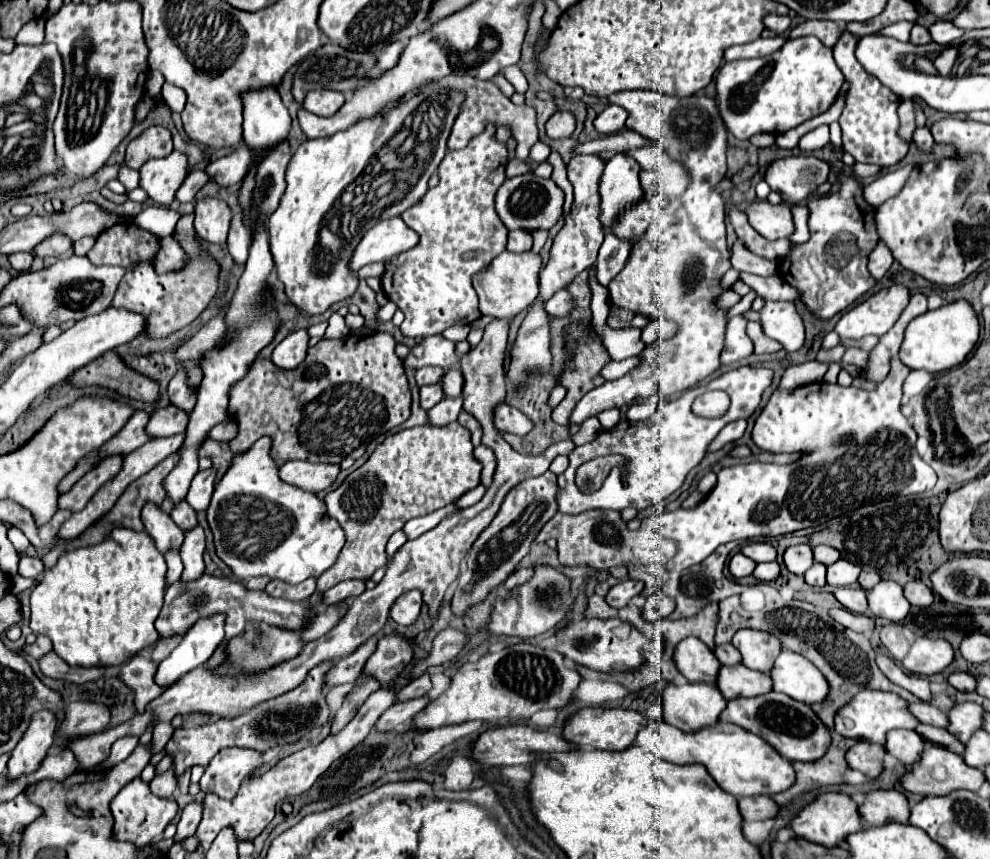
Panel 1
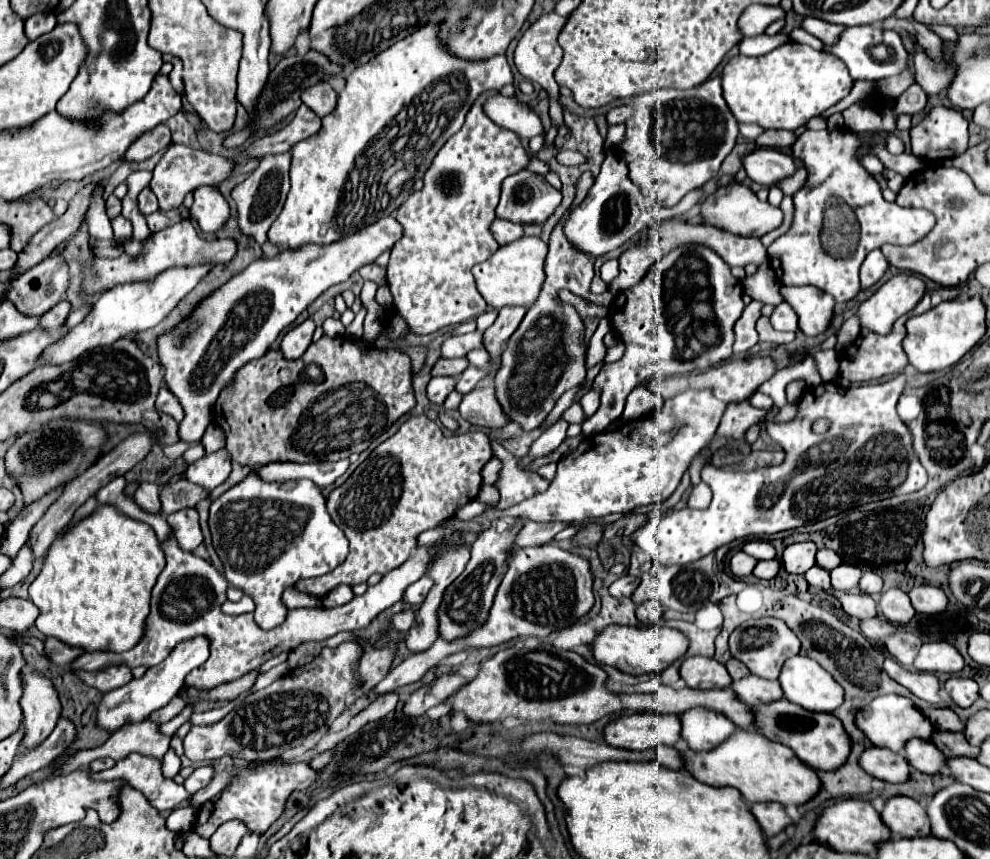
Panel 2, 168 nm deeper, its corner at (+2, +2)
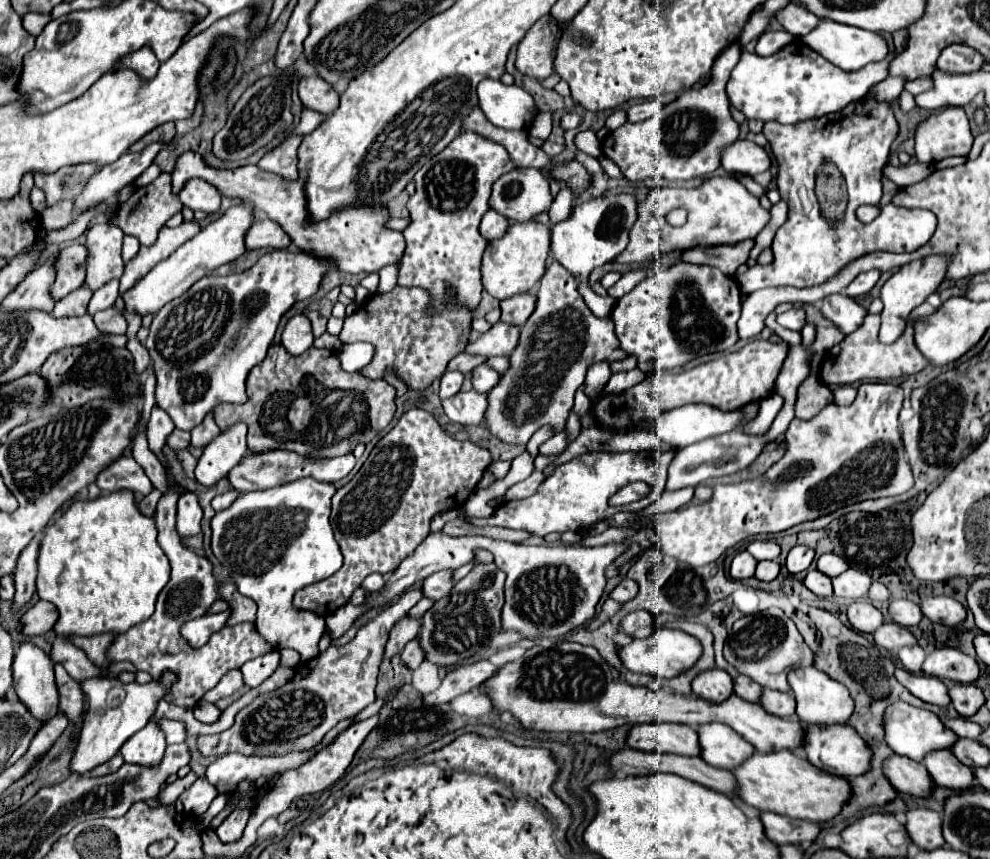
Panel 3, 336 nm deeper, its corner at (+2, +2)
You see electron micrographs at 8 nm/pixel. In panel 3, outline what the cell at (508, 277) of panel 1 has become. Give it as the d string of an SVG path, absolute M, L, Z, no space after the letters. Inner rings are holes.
M535 220L511 224L507 234L501 240L489 242L489 246L483 254L483 266L481 266L483 288L497 300L505 300L505 298L511 298L517 294L531 292L545 274L549 246L551 246L549 226L539 224Z

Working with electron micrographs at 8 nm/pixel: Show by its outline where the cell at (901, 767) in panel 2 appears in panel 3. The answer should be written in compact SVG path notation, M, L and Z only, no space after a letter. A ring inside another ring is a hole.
M889 756L883 760L883 774L901 794L927 796L931 792L931 776L921 762L907 756Z

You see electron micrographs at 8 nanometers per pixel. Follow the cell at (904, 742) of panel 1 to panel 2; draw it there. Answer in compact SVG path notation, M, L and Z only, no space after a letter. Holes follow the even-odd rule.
M909 740L905 744L905 758L909 764L923 774L941 774L945 770L945 756L929 740Z

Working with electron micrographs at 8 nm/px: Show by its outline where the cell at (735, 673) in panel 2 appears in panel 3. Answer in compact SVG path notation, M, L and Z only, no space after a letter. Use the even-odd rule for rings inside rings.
M739 674L739 676L735 678L735 694L739 694L743 700L749 700L749 702L759 702L761 686L757 686L757 682L753 682L749 676Z

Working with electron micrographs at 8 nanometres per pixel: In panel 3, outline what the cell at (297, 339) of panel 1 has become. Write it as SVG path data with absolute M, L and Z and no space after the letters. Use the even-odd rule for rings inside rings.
M305 314L301 316L293 316L281 336L281 342L285 346L285 350L291 356L303 354L305 350L309 350L313 346L313 332L311 332L311 322Z

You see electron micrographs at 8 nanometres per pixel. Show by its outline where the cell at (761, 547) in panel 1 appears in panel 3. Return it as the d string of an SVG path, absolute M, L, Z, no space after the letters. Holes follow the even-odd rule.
M755 540L747 546L747 552L757 560L779 560L779 546L771 540Z

